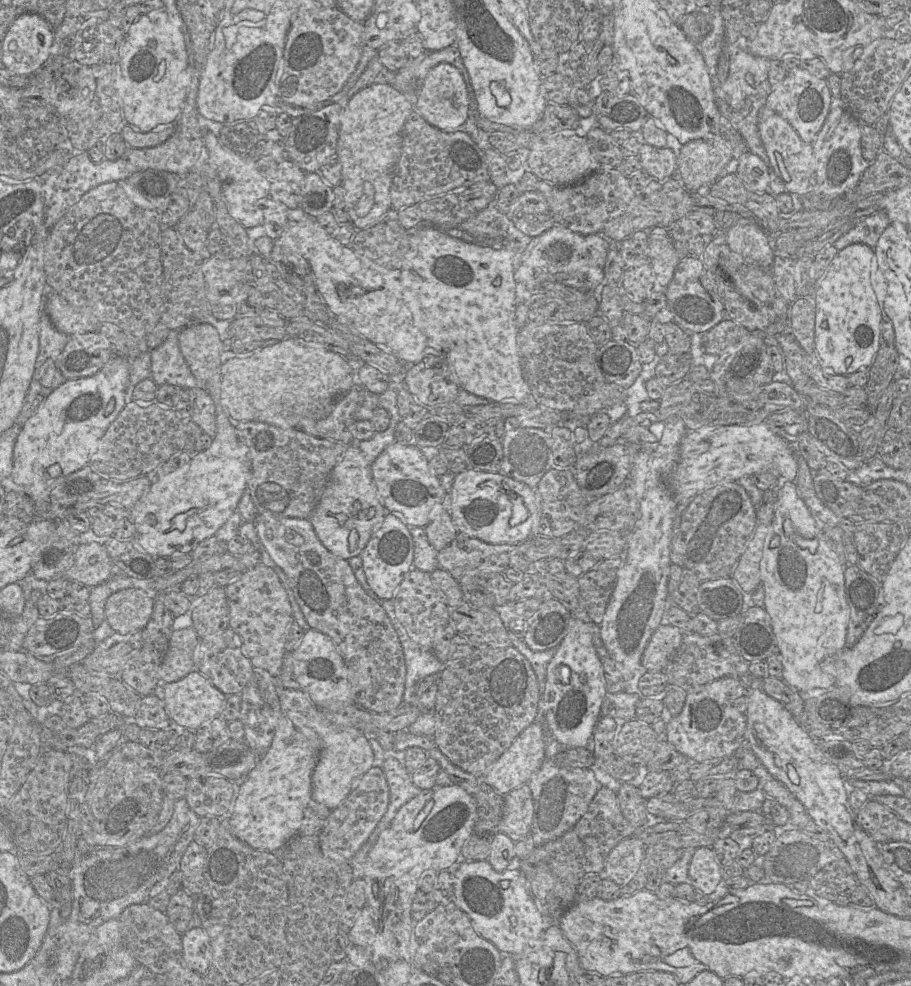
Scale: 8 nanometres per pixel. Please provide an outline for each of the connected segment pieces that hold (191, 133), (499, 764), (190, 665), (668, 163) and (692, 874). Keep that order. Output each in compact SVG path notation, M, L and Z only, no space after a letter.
M194 62L191 63L191 82L189 92L182 112L176 123L174 134L164 143L149 148L129 147L127 151L116 160L104 160L94 163L88 152L73 152L61 170L53 170L45 182L45 214L44 226L51 229L67 211L76 204L89 190L106 182L120 182L132 174L148 169L170 172L178 176L185 176L198 160L200 153L205 147L202 127L199 124L196 99L200 81L200 68Z
M534 721L487 769L481 781L505 796L524 784L528 785L532 774L541 765L544 755L543 729Z
M193 627L173 630L159 668L161 683L175 682L195 669L194 657L199 637Z
M642 143L638 157L642 171L650 178L664 180L676 175L677 155L668 147L657 148L649 144Z
M711 847L696 848L689 863L689 882L695 890L709 896L722 880L721 868Z

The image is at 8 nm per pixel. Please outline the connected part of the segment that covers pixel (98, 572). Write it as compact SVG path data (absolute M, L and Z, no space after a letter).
M93 541L77 546L72 566L58 577L77 581L92 588L118 572L105 546Z

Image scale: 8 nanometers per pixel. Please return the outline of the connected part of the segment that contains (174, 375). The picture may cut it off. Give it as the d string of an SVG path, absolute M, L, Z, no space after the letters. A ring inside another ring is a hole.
M170 330L165 341L151 353L151 377L158 385L169 384L178 388L200 387L179 347L179 331Z

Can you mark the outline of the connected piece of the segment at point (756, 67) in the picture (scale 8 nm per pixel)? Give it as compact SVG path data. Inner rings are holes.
M742 8L700 9L700 10L710 10L711 28L708 34L698 43L698 48L702 54L703 60L709 72L715 95L717 94L717 96L720 99L725 100L732 109L740 110L741 115L744 116L744 118L739 118L739 120L737 121L736 128L742 135L748 147L748 150L756 154L757 156L759 156L767 166L769 172L769 186L773 194L777 196L785 192L785 187L782 181L775 174L775 171L770 163L769 157L765 151L765 148L763 146L758 131L759 112L765 106L766 99L768 95L771 93L773 88L768 80L769 60L762 57L755 56L752 53L750 53L749 50L747 49L747 43L749 41L743 40L739 35L739 33L737 32L736 18L744 17L741 15L741 9ZM722 52L726 52L728 54L729 67L728 67L728 76L725 82L722 85L720 85L717 78L716 68L717 68L718 59Z

